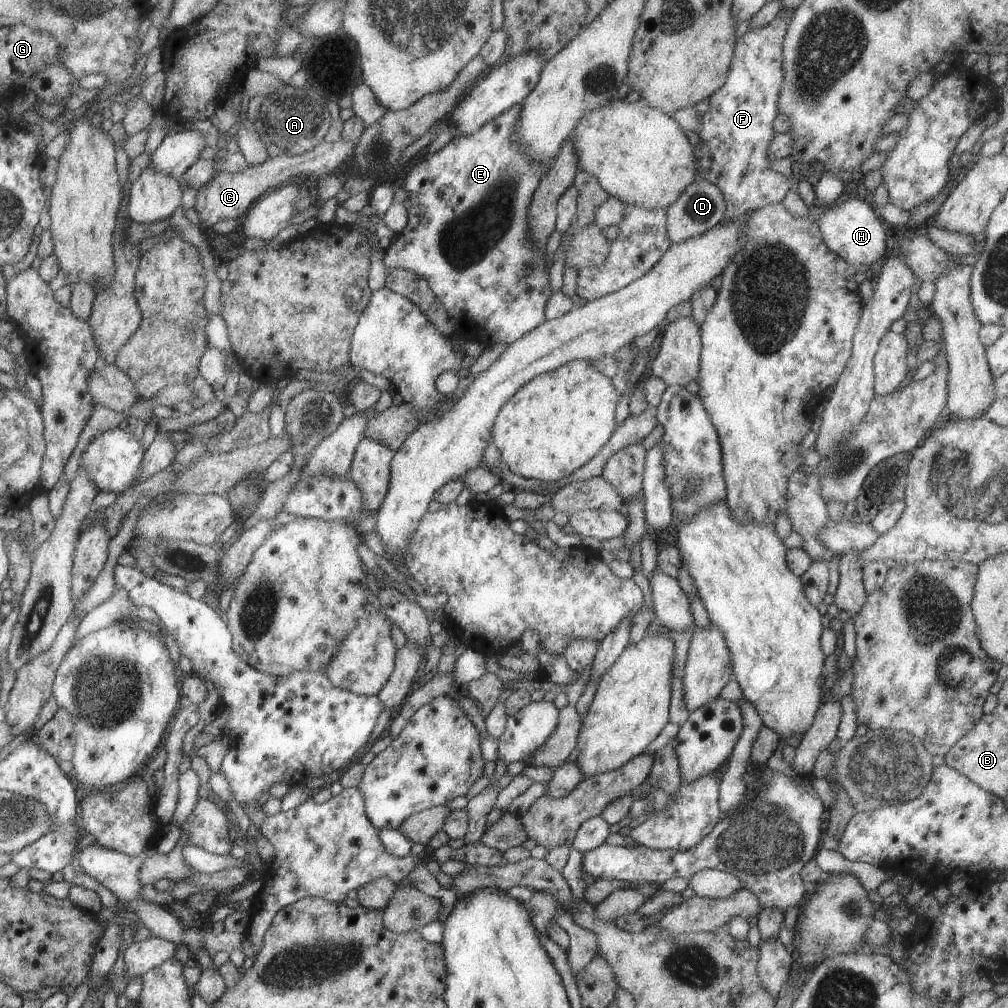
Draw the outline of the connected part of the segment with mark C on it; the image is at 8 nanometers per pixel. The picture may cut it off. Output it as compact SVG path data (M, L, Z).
M343 136L336 142L322 141L313 149L301 155L278 155L270 157L261 165L241 170L240 172L217 172L202 188L199 188L194 208L198 212L200 226L212 228L218 221L224 219L242 220L249 208L262 196L286 184L294 176L309 176L311 179L332 174L338 170L344 160L353 157L357 141L350 141Z

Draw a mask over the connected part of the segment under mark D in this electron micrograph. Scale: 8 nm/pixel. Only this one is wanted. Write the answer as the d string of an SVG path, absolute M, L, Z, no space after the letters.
M698 177L665 211L667 212L667 235L673 243L704 234L725 218L726 201L723 192L706 178Z

